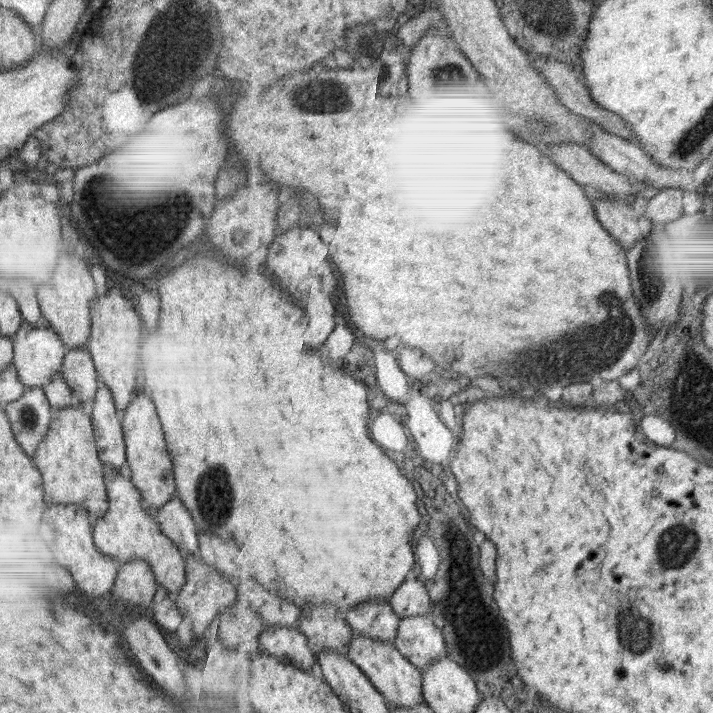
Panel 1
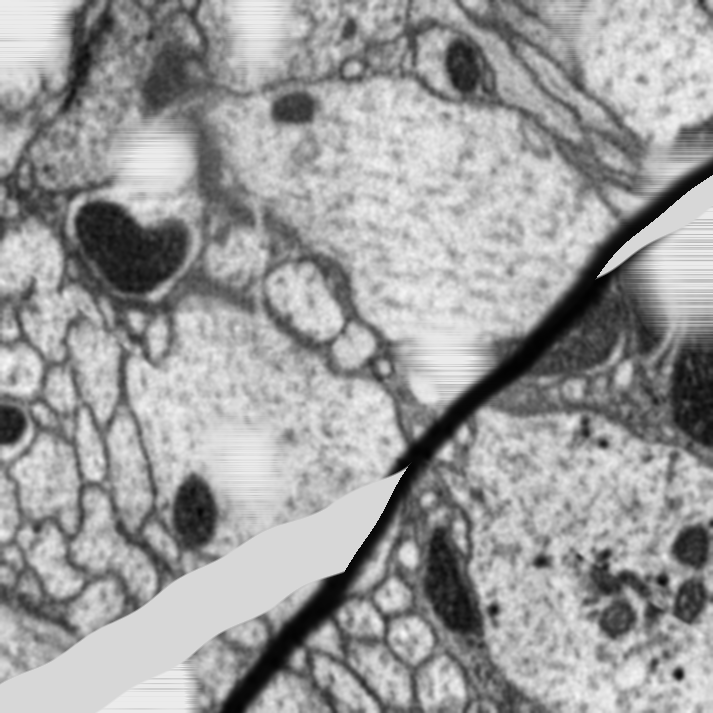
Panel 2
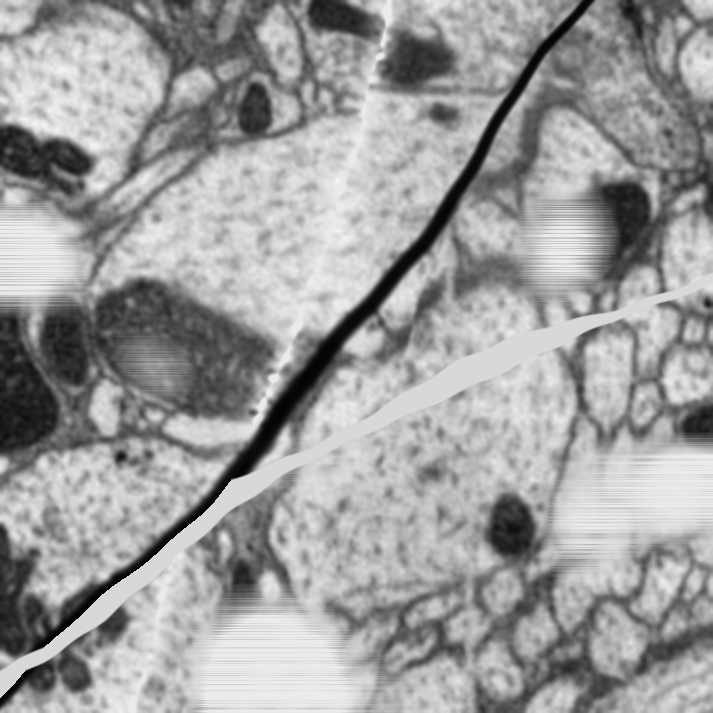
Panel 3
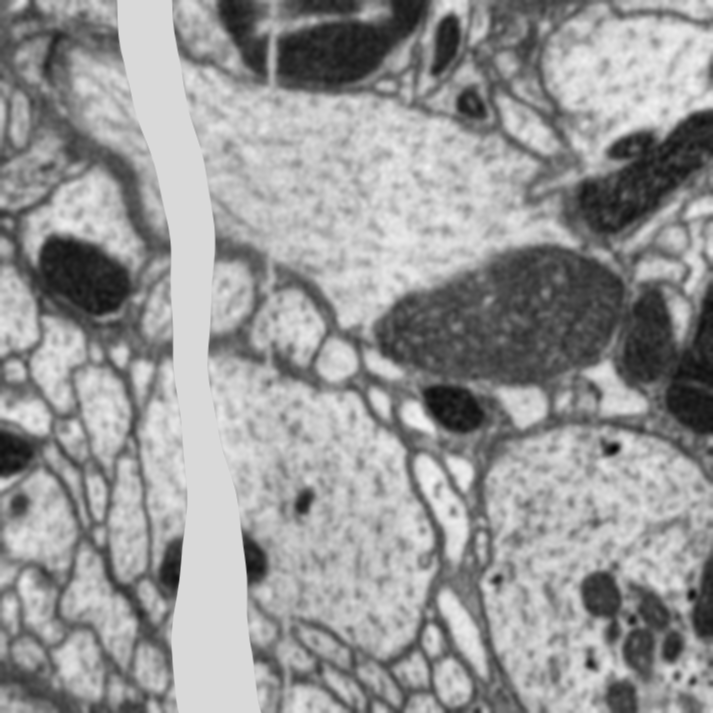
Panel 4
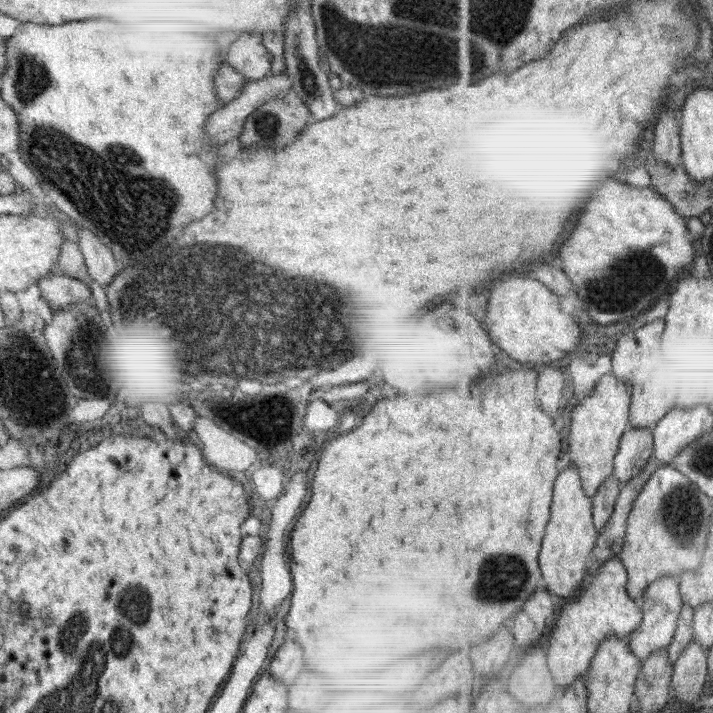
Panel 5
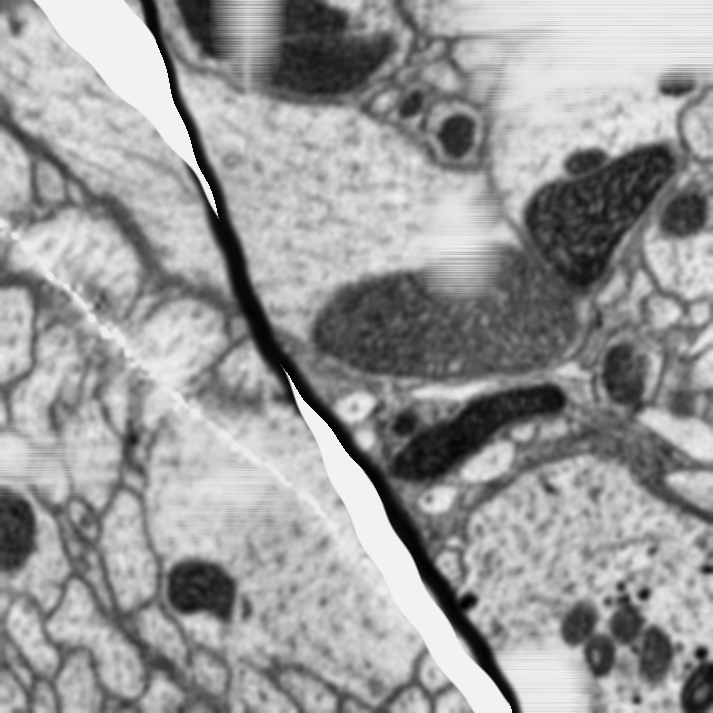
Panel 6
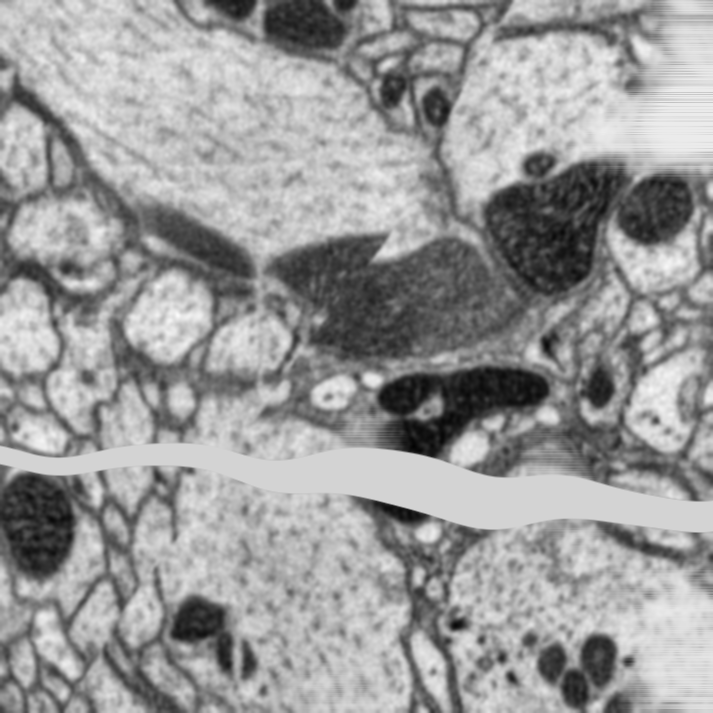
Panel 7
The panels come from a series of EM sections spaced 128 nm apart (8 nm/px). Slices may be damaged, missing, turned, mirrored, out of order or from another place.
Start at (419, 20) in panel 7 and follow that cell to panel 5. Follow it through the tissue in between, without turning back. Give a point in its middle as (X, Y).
(248, 55)

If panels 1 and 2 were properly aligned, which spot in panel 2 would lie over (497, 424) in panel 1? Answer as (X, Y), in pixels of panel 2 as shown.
(502, 408)

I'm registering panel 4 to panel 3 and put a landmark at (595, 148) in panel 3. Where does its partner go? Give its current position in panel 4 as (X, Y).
(91, 189)

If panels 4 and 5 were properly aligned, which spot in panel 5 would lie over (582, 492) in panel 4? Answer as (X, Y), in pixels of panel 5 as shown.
(150, 495)

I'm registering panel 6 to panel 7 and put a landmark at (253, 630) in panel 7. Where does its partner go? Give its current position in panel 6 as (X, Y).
(254, 603)

